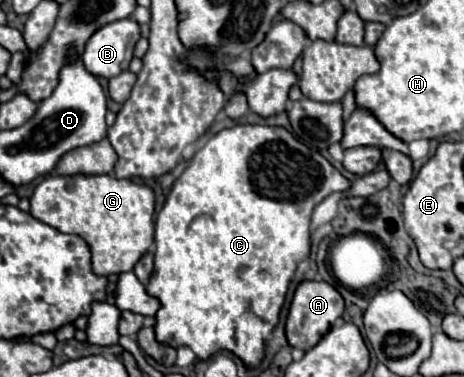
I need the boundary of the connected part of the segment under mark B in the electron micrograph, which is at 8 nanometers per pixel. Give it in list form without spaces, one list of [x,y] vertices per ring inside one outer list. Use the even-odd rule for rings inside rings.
[[[132,17],[104,25],[86,43],[86,51],[82,55],[86,71],[104,79],[120,75],[128,69],[138,39],[140,27]]]

